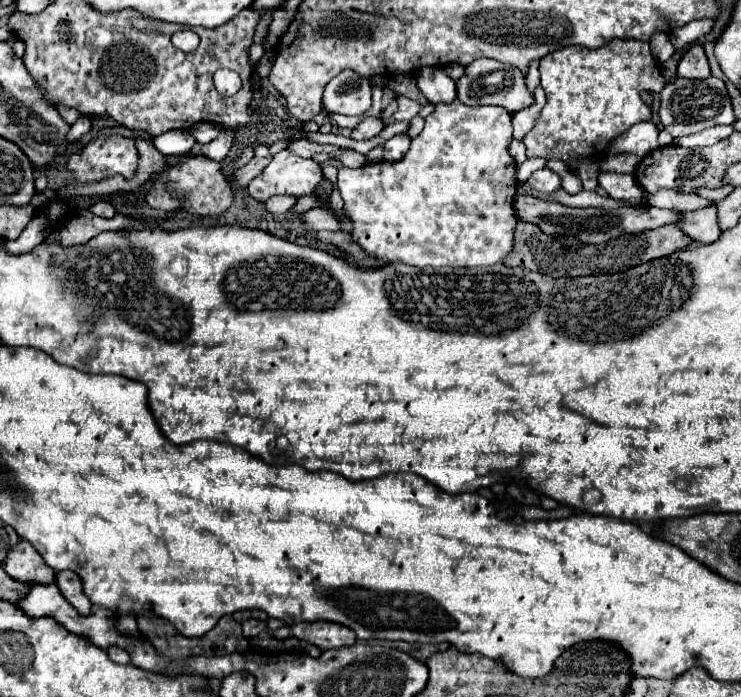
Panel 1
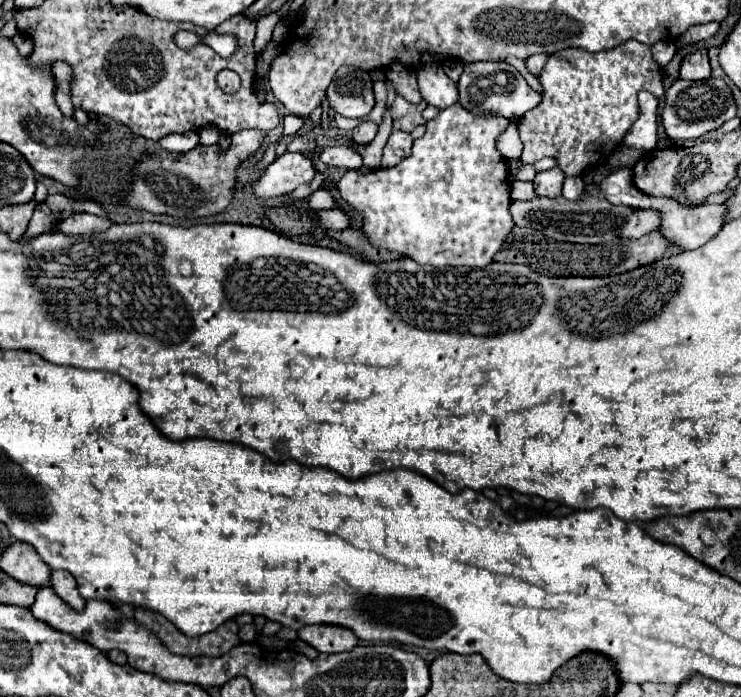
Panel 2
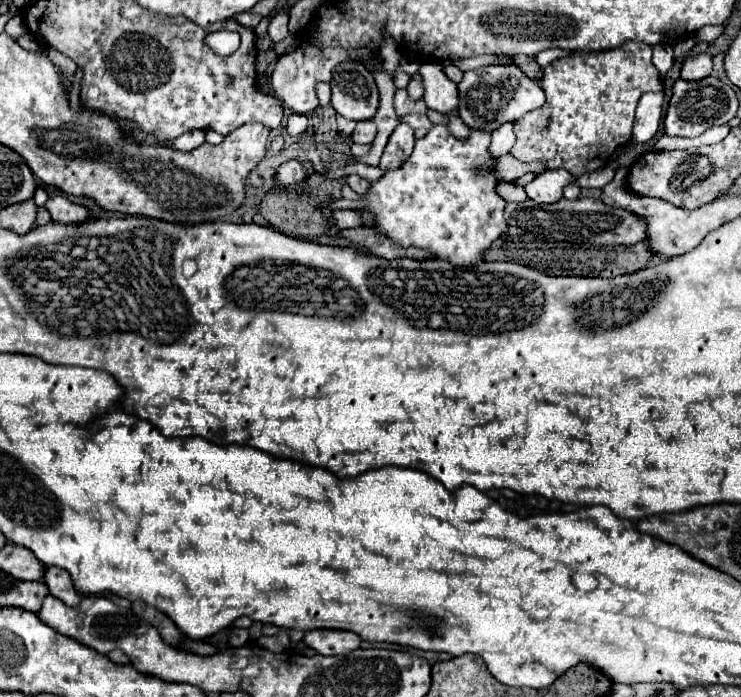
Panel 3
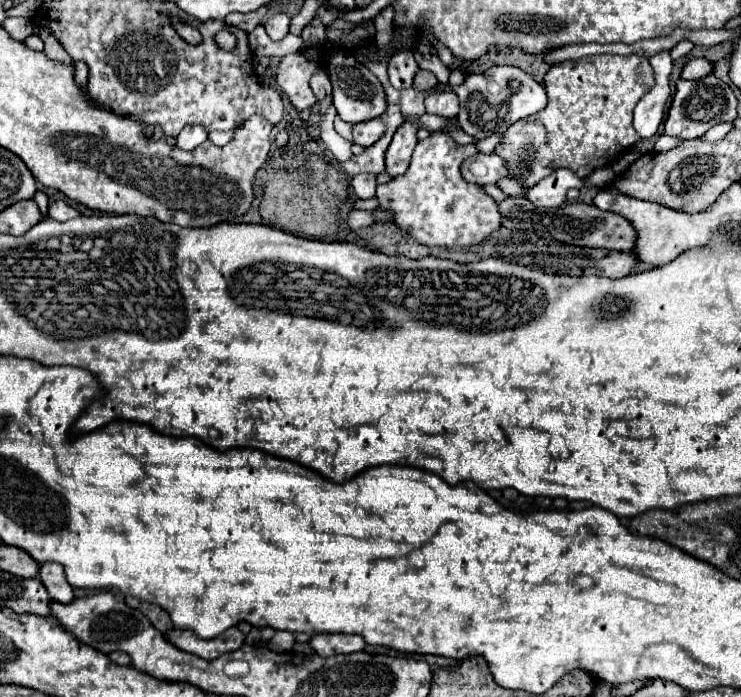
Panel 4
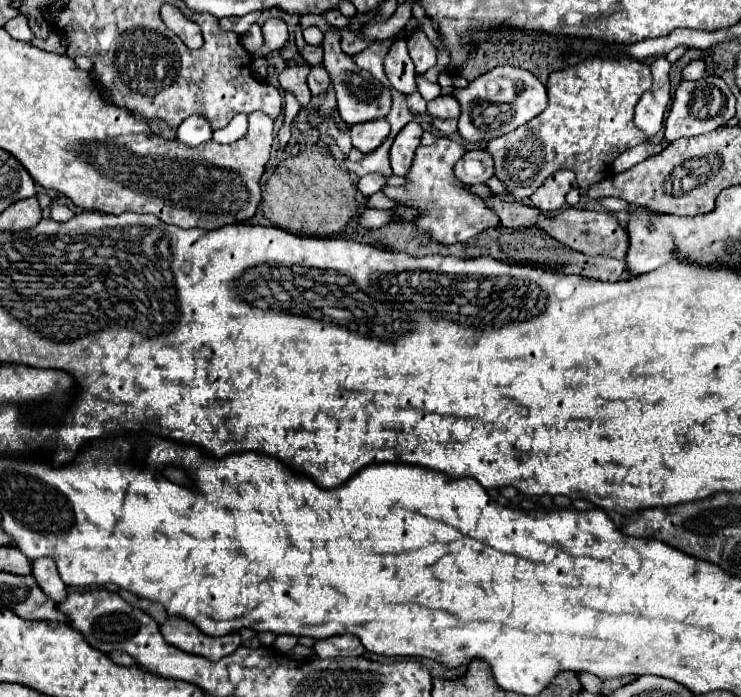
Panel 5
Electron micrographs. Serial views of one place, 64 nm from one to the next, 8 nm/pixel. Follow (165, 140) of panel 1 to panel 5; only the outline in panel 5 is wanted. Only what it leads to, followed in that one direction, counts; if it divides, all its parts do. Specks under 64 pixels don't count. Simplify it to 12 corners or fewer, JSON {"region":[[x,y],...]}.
{"region":[[190,116],[178,128],[178,140],[200,146],[212,138],[202,116]]}

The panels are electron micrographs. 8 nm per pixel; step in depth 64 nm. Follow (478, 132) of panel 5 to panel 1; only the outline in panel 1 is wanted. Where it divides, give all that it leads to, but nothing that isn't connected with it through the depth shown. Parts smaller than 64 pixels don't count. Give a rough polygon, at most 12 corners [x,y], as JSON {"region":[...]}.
{"region":[[492,58],[468,64],[456,82],[468,106],[534,102],[524,74]]}

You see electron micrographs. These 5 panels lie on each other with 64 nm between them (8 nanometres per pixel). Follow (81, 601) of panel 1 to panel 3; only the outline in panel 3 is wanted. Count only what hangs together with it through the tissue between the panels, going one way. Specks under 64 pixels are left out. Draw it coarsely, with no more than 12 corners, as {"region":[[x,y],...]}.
{"region":[[46,568],[44,582],[50,594],[68,606],[82,596],[72,588],[72,578],[62,568]]}

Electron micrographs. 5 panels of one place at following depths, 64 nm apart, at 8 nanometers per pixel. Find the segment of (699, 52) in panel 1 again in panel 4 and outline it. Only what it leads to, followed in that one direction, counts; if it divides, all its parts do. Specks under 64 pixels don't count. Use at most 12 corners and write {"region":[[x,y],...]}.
{"region":[[692,58],[682,70],[684,80],[700,80],[712,72],[706,58]]}

